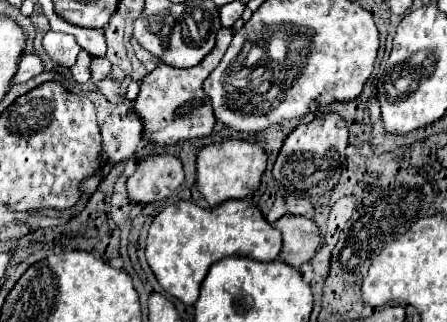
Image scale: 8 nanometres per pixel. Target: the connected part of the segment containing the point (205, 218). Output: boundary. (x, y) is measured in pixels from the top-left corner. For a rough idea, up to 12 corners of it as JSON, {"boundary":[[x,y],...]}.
{"boundary":[[249,200],[177,202],[147,262],[185,304],[213,262],[275,260],[281,232]]}

